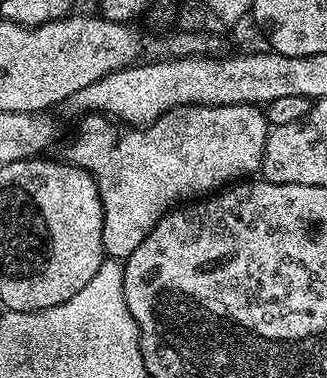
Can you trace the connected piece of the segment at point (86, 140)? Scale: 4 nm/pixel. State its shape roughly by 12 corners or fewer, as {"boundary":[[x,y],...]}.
{"boundary":[[181,105],[144,127],[92,111],[103,247],[128,259],[170,209],[256,174],[256,105]]}

